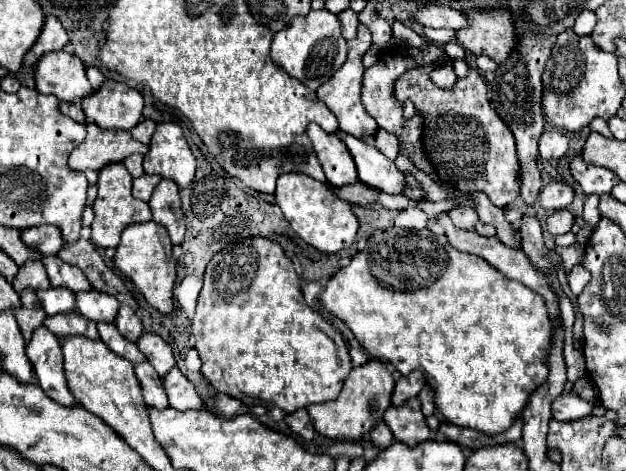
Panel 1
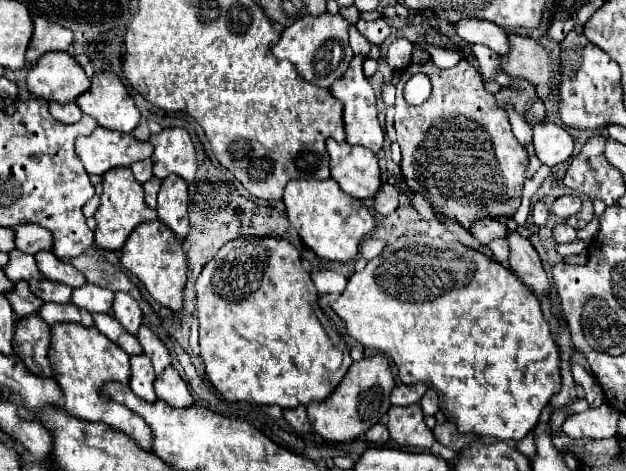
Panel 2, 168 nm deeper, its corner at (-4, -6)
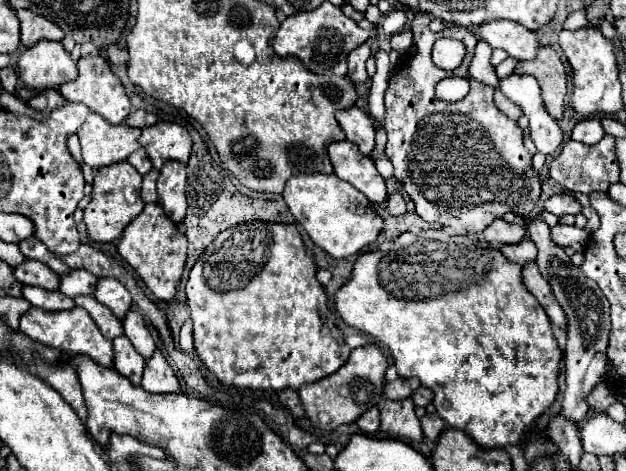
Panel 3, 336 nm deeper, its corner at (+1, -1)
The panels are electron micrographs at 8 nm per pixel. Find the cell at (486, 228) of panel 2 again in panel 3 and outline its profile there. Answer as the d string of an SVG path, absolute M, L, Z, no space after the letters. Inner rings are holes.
M498 218L496 222L492 222L484 232L482 238L490 244L516 244L524 238L524 228L518 224L510 224L504 218Z

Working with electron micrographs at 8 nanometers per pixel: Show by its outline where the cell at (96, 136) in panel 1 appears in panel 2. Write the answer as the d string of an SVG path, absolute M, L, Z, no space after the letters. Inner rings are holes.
M97 127L87 137L77 137L75 147L89 175L103 175L113 167L129 167L153 153L149 141L139 141L131 133L117 133L105 127Z

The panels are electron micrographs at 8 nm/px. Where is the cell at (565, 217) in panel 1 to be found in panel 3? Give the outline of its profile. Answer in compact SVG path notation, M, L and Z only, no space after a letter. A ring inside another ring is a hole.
M558 224L552 228L552 240L566 248L572 246L574 250L582 252L586 248L586 240L588 240L588 232L578 228L578 226L566 226L566 224Z

